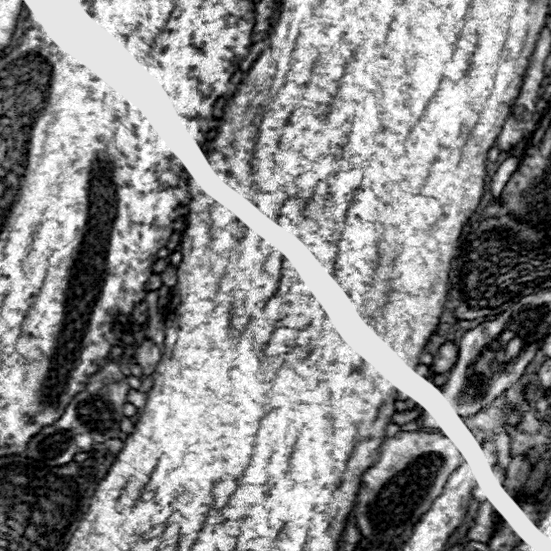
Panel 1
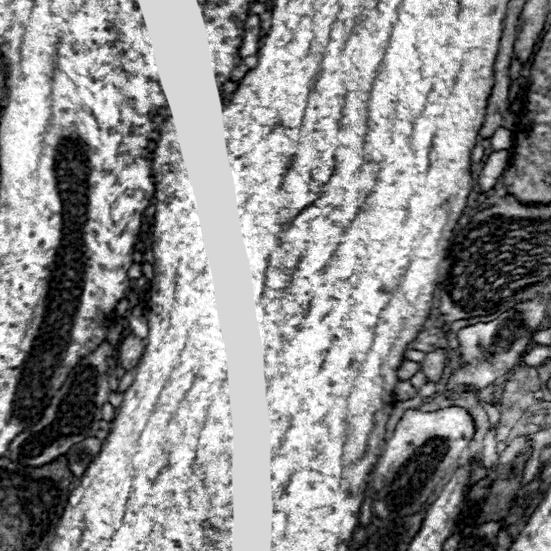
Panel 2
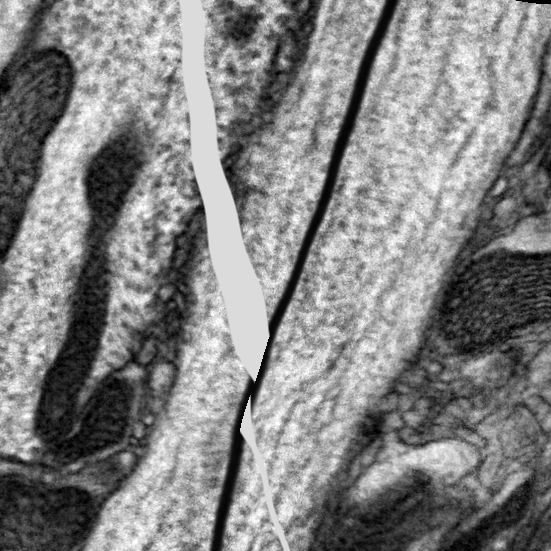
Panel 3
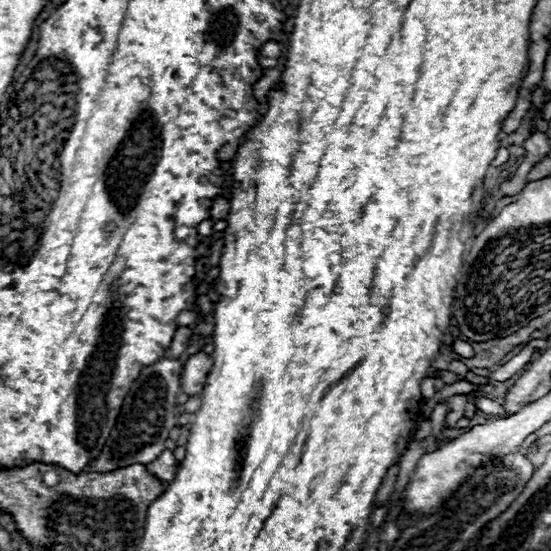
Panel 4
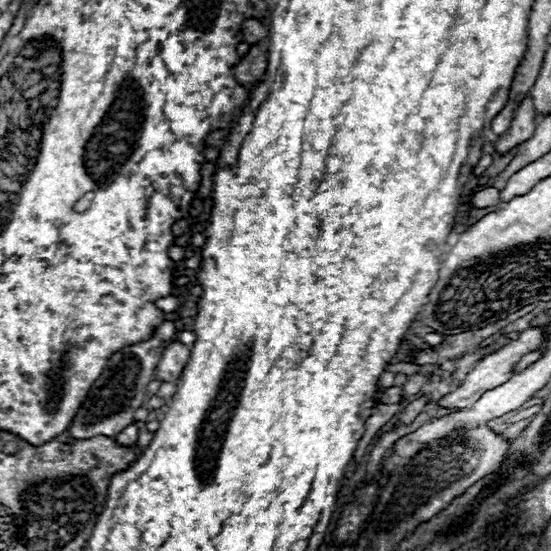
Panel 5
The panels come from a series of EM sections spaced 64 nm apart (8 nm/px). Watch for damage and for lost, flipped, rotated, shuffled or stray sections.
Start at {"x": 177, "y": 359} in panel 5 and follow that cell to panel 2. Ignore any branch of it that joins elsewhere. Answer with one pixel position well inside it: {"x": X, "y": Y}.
{"x": 131, "y": 352}

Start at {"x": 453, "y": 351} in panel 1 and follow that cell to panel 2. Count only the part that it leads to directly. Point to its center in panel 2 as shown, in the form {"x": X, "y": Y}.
{"x": 433, "y": 366}

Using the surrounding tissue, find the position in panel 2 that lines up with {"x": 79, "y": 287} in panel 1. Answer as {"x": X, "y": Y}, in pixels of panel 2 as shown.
{"x": 60, "y": 288}

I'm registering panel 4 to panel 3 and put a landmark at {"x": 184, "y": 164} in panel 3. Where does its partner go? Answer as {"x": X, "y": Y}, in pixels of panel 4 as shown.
{"x": 197, "y": 155}

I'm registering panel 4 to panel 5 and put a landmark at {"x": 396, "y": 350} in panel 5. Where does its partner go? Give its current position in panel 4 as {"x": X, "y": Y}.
{"x": 430, "y": 352}

